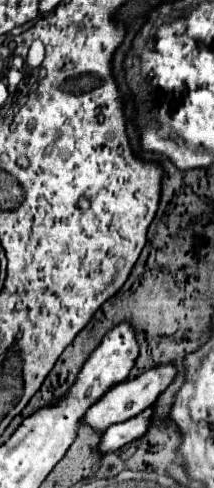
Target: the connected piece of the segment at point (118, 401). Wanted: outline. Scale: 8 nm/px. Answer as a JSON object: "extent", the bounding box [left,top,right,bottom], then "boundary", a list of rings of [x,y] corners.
{"extent":[81,363,175,433],"boundary":[[[169,363],[169,365],[163,365],[163,367],[155,367],[155,369],[143,373],[141,377],[137,377],[137,379],[133,379],[133,381],[119,383],[117,387],[109,389],[97,403],[93,403],[93,405],[89,407],[89,411],[87,411],[87,415],[81,419],[81,423],[83,423],[83,425],[89,425],[91,429],[103,433],[103,431],[109,429],[111,425],[123,423],[123,421],[127,421],[127,419],[139,415],[143,409],[147,409],[147,407],[151,407],[151,405],[155,403],[155,399],[159,397],[159,393],[171,383],[173,375],[175,375],[175,369],[173,369],[173,365]]]}

